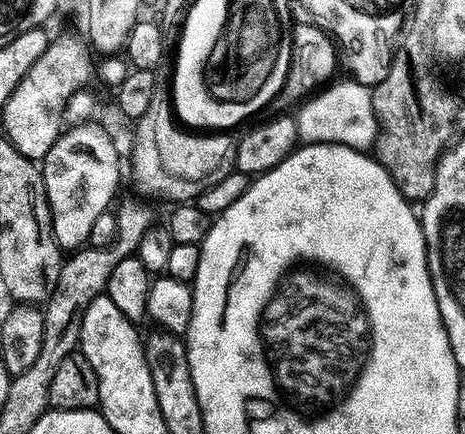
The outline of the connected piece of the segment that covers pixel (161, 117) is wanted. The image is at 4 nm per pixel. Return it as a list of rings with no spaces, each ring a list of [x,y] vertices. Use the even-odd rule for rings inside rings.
[[[159,87],[152,94],[152,106],[148,106],[148,110],[144,110],[136,122],[134,172],[144,187],[163,192],[170,202],[190,202],[197,193],[235,171],[236,140],[230,134],[215,135],[218,137],[213,140],[210,137],[213,135],[183,130],[172,119],[171,104],[171,89]]]

